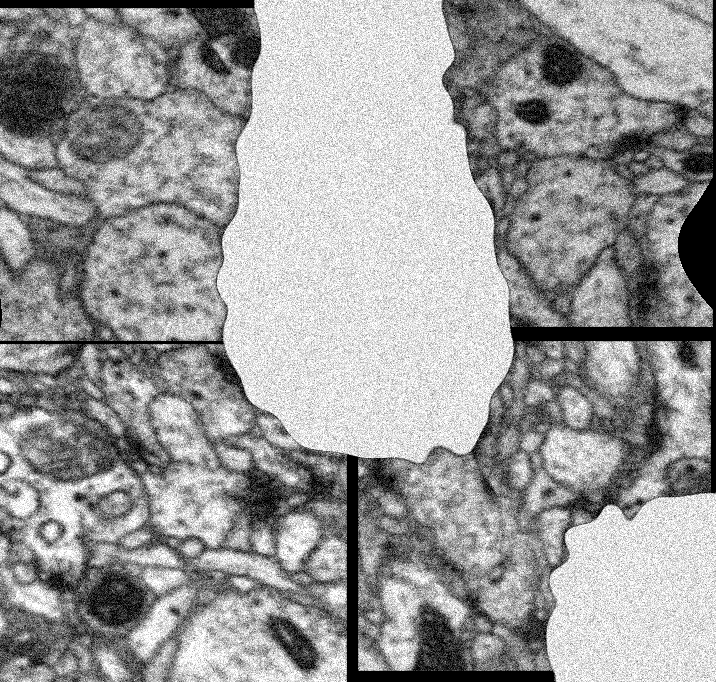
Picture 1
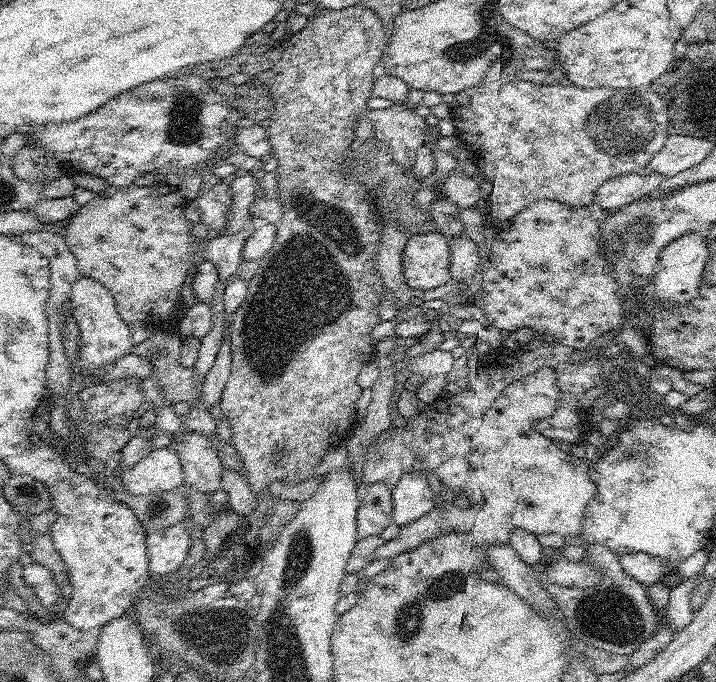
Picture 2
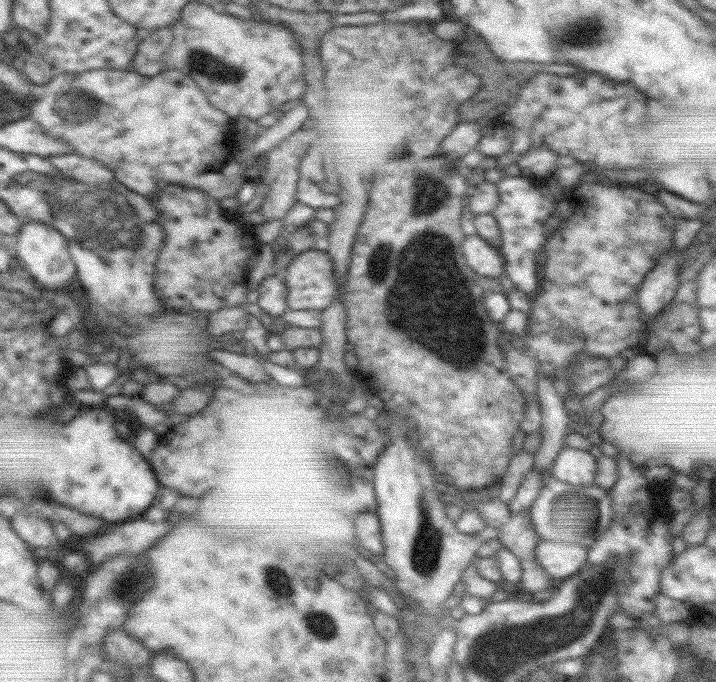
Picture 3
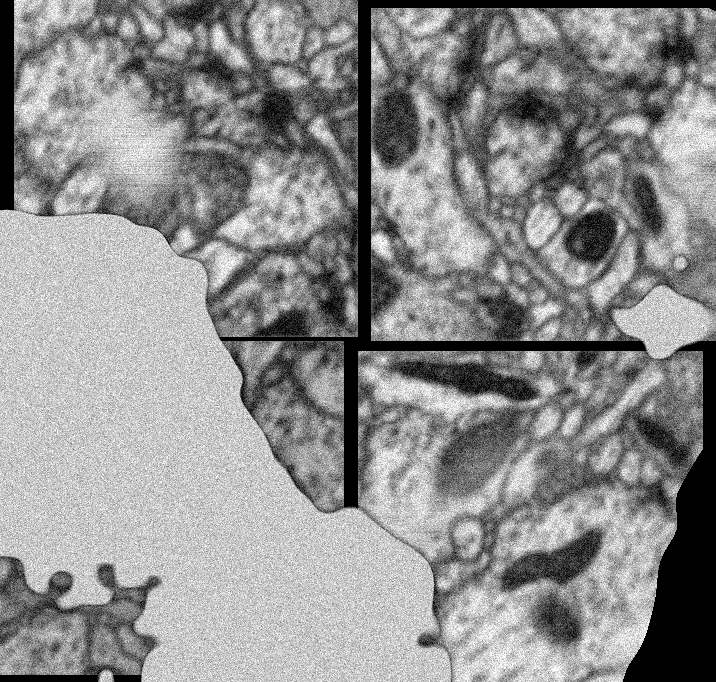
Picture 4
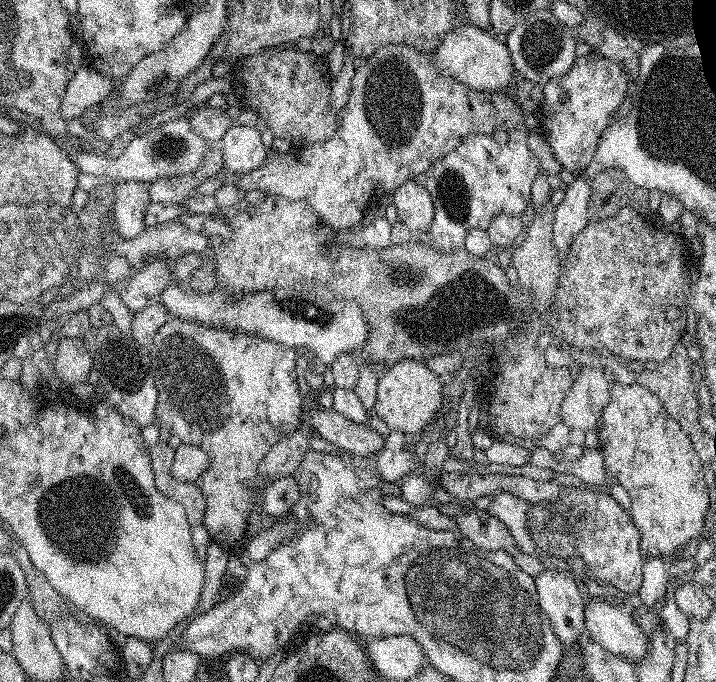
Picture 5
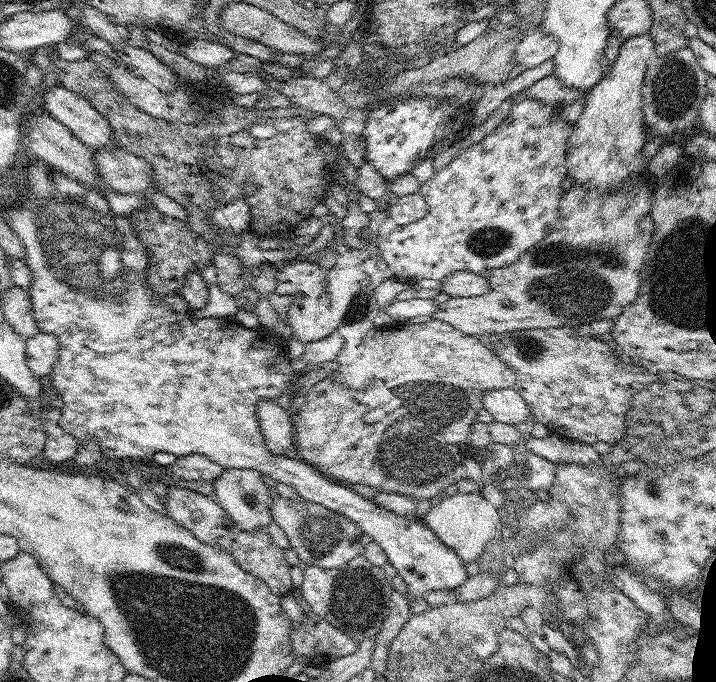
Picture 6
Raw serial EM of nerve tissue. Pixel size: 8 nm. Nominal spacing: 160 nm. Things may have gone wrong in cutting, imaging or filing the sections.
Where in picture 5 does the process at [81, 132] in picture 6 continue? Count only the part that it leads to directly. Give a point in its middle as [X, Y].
[615, 630]

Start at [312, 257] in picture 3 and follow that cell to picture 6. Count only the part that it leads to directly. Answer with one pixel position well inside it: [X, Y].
[316, 316]

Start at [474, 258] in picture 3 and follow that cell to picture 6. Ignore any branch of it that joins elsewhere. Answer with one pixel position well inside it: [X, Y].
[460, 285]

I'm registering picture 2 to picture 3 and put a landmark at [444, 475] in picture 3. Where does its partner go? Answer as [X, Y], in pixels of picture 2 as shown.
[303, 456]

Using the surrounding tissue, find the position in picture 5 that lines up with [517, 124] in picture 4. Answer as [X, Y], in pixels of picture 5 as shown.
[293, 59]

